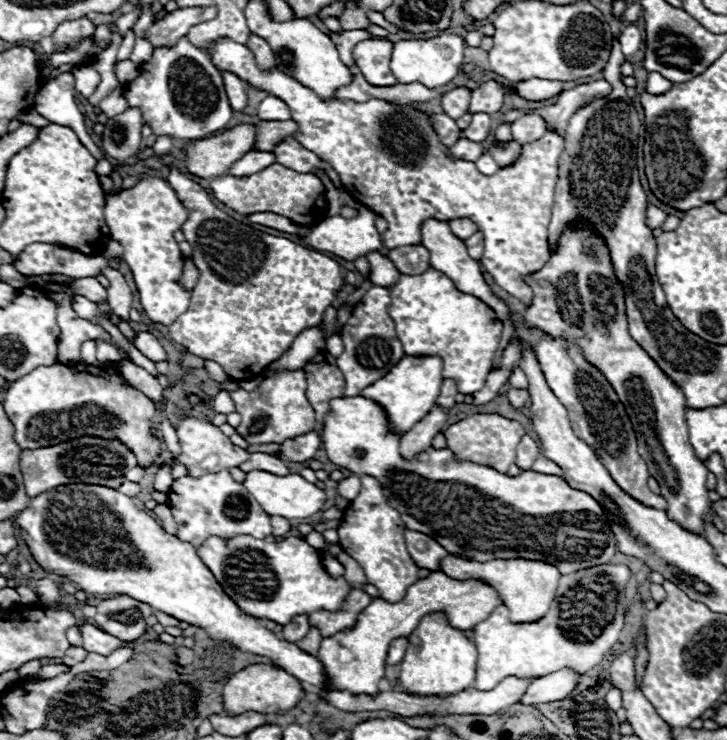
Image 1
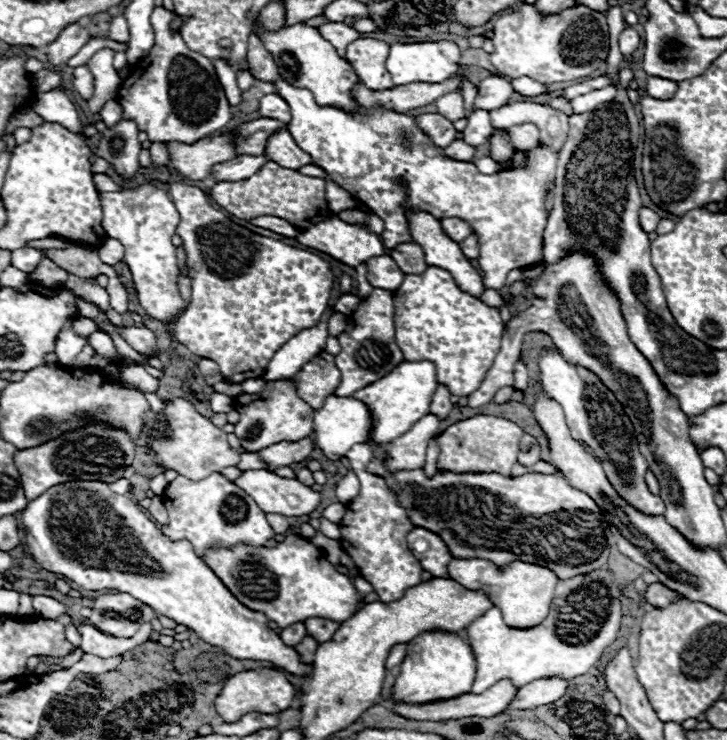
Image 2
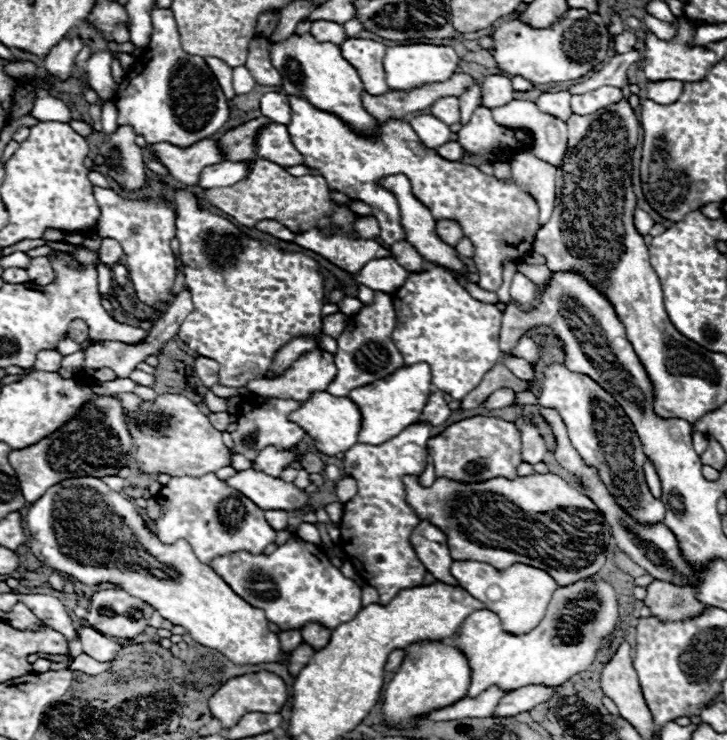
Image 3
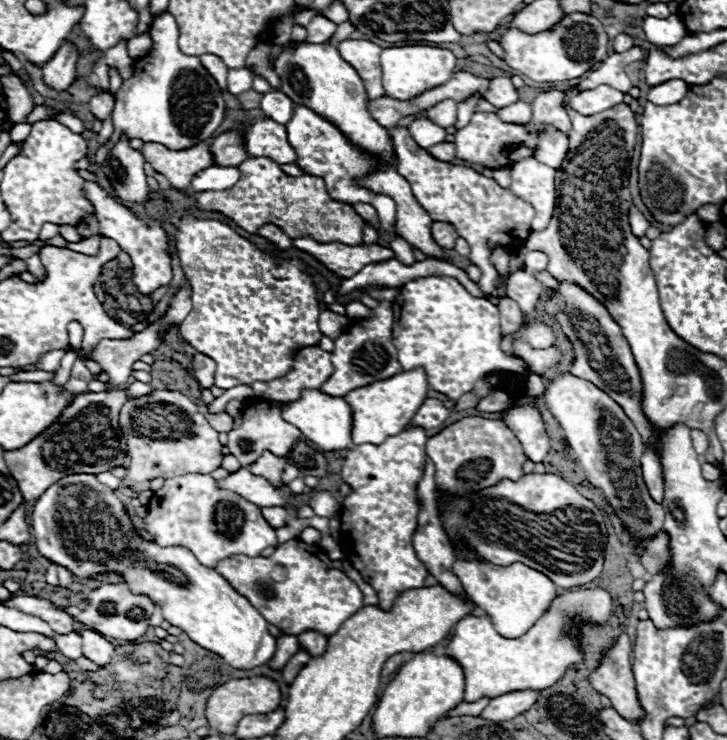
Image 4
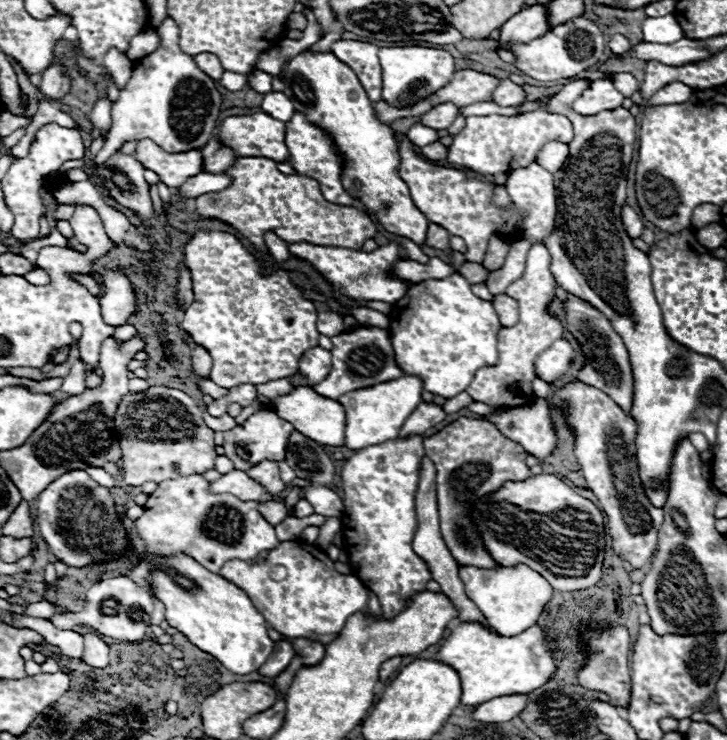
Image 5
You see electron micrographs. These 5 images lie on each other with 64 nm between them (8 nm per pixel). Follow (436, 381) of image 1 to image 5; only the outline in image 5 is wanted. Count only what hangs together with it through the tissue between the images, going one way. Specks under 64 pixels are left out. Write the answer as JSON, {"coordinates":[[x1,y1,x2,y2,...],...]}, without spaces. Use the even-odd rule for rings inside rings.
{"coordinates":[[400,376,386,384,376,384,362,390,352,390,338,398,346,412,346,436,344,446,348,450,362,450,374,444,382,444,398,436,406,416,410,416,422,402,422,382,418,376]]}

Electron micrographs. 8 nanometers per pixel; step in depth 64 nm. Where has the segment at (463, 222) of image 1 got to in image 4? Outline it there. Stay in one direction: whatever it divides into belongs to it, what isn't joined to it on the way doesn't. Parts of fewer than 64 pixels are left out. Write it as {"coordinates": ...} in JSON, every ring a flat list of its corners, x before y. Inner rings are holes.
{"coordinates":[[442,222,432,224,432,240,436,244,440,244,440,248,454,248,456,238,458,238,458,234,454,232,452,226,442,224]]}

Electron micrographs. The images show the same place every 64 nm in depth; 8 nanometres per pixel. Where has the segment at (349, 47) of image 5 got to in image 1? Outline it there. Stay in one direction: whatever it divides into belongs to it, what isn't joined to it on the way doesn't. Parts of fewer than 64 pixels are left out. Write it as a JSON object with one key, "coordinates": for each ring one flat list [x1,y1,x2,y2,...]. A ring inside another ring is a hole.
{"coordinates":[[368,38,354,46,352,56,356,62,356,68,362,70,362,76,368,84,374,86,394,86,396,78,390,70,390,54,392,54,392,42,382,38]]}

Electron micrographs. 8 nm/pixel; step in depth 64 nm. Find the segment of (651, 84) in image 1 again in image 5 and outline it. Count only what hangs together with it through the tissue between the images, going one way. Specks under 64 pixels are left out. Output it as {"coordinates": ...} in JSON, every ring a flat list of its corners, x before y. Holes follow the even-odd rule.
{"coordinates":[[674,82,674,84,668,84,666,88,662,88,660,92,656,92,656,94,650,98,650,104,652,104,652,106,682,104,682,102,686,102,690,96,692,96,692,90,690,90,686,84]]}

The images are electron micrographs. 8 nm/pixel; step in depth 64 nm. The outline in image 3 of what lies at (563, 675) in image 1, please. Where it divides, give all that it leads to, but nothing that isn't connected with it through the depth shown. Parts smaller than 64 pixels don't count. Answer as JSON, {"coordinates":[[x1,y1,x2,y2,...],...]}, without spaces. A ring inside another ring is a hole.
{"coordinates":[[534,684,512,690,498,702,498,708,494,710,494,718,510,718,520,712,528,712,530,708,534,708,534,704,546,702,552,696,552,690,554,688,534,686]]}

